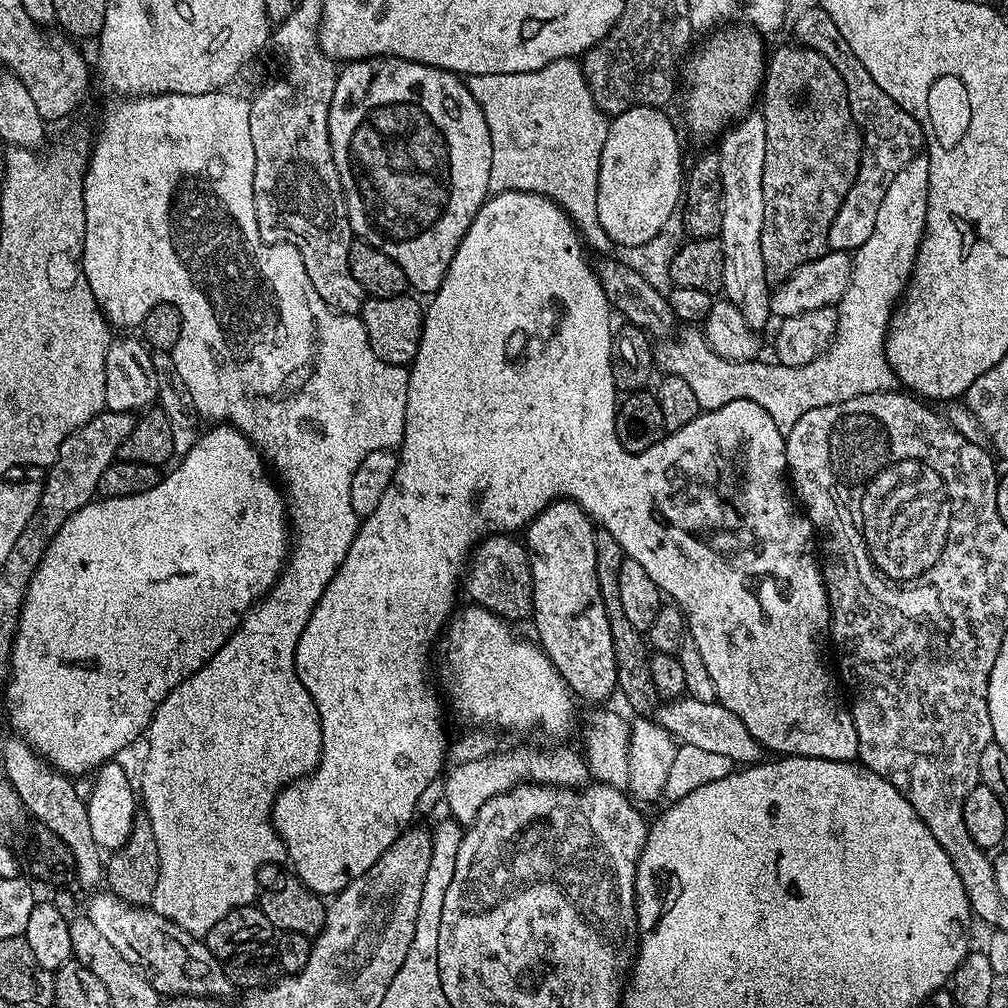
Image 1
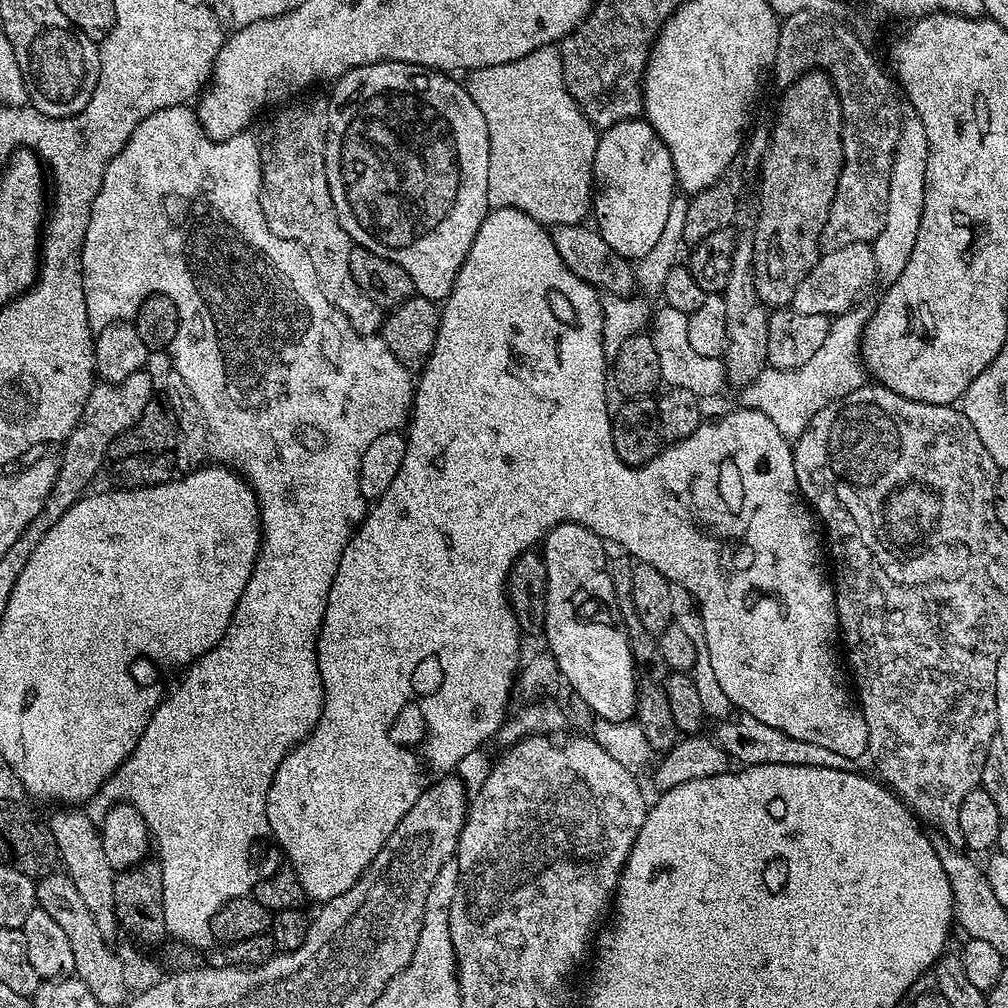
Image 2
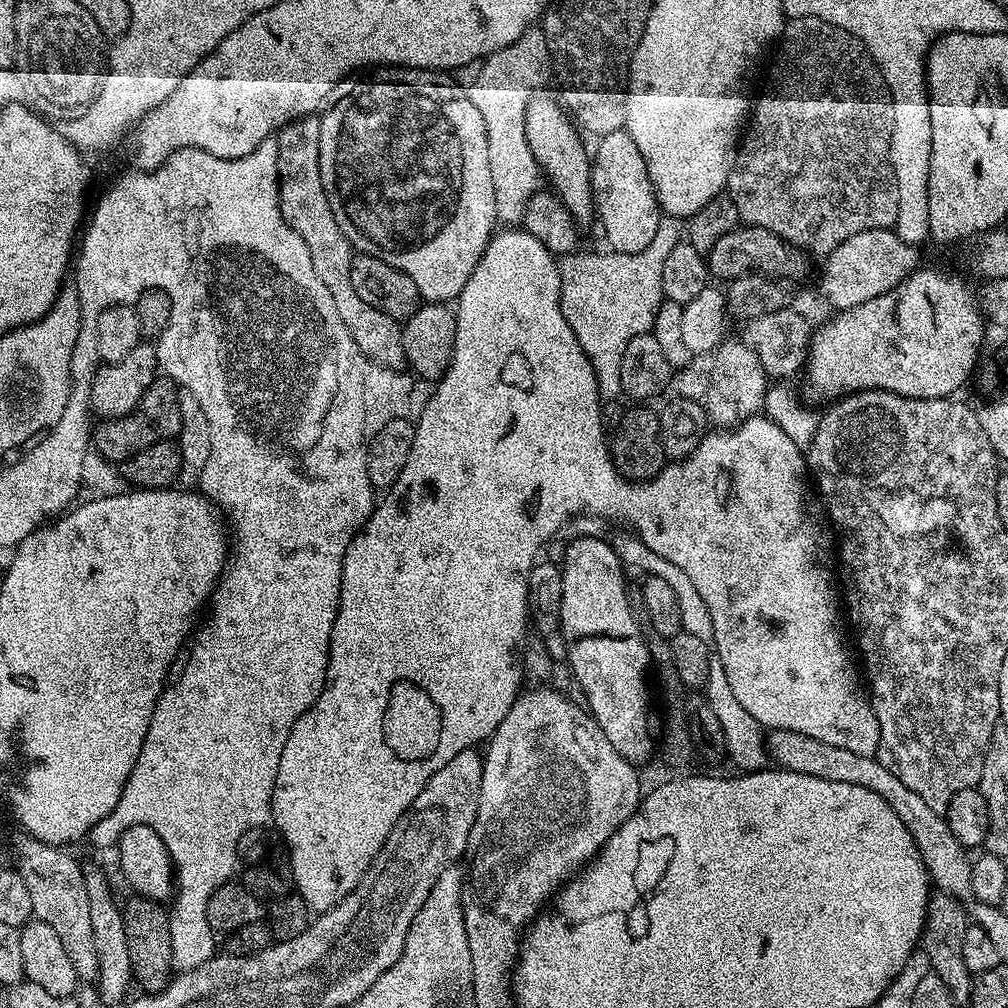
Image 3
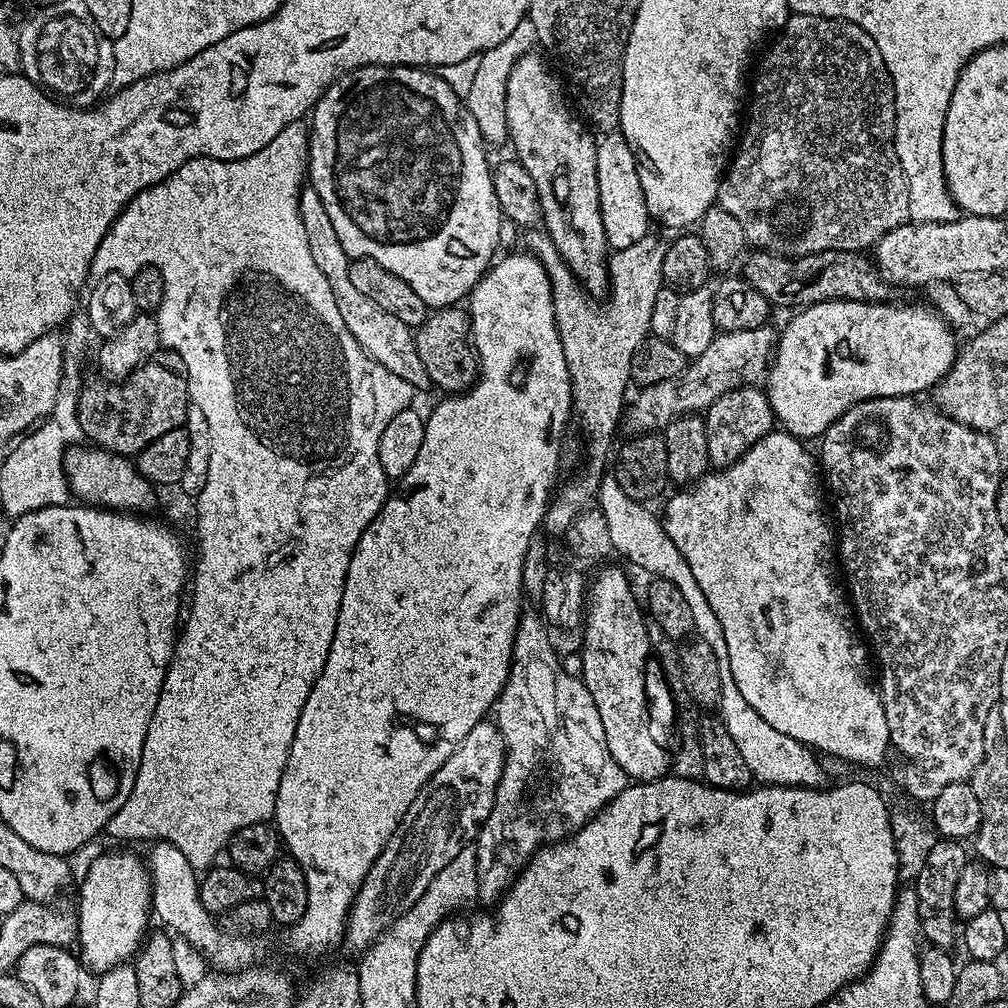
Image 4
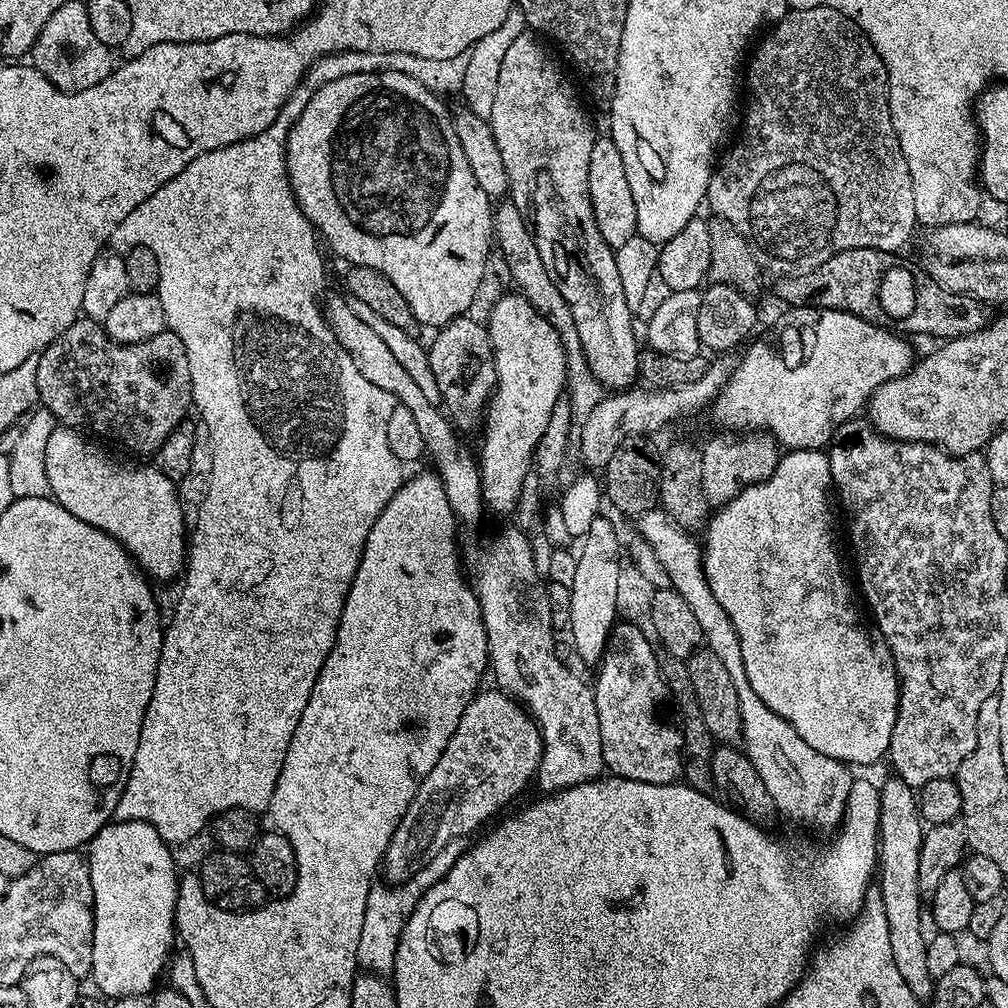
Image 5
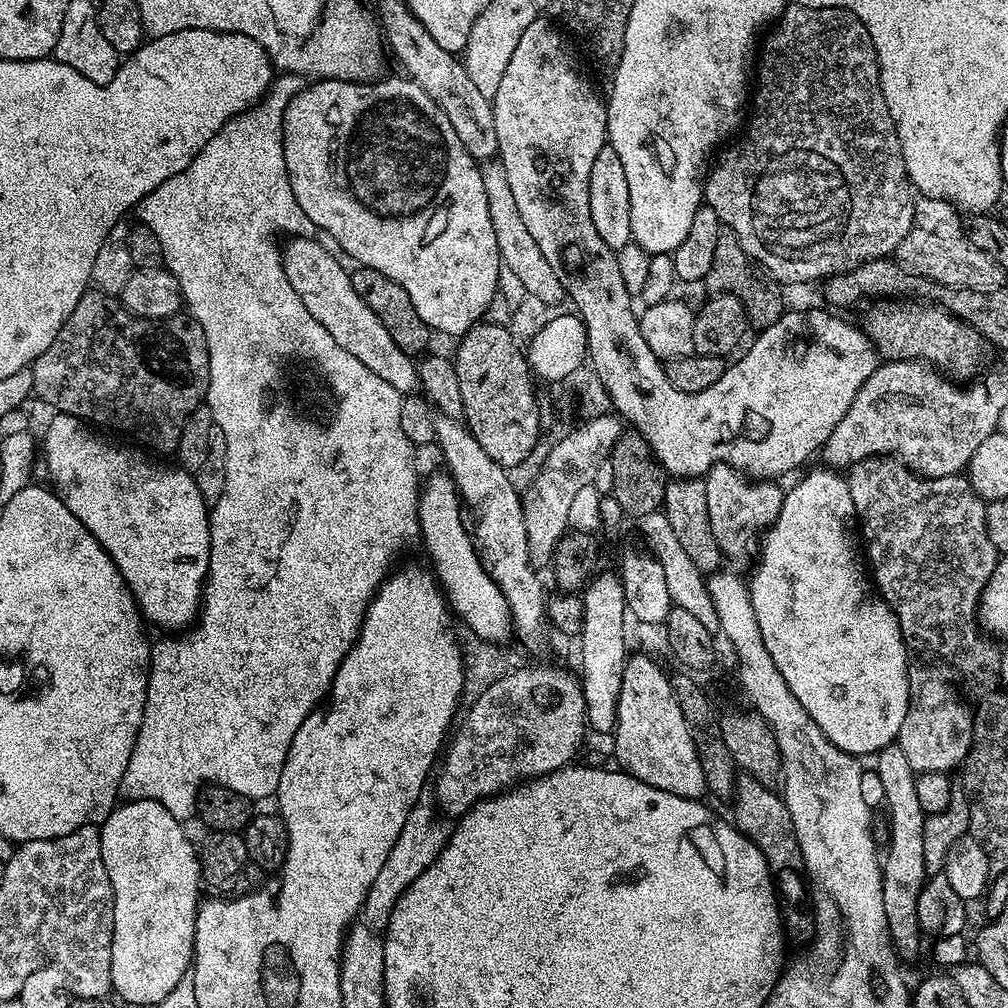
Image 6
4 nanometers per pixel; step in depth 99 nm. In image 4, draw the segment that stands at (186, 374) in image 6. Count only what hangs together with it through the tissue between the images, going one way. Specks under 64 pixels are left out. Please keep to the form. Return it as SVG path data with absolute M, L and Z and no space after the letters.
M161 350L151 360L146 361L142 367L123 377L119 382L104 382L108 384L85 383L84 389L80 392L80 401L78 402L78 422L84 431L84 440L91 442L95 447L104 448L108 452L117 452L120 456L135 458L139 456L141 450L146 446L150 446L150 442L154 442L154 438L162 438L162 434L170 434L170 430L181 427L188 419L188 406L190 403L188 398L188 377L184 374L183 366L182 358L177 352Z

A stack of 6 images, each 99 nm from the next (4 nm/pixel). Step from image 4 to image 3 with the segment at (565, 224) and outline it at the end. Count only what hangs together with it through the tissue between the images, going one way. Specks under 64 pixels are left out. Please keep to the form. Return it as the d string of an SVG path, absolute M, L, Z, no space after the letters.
M551 95L533 96L526 106L525 132L530 153L537 160L537 166L546 177L547 183L548 180L552 183L551 191L564 203L573 220L583 222L593 219L590 152L589 149L584 149L584 144L580 141L581 133L568 113Z

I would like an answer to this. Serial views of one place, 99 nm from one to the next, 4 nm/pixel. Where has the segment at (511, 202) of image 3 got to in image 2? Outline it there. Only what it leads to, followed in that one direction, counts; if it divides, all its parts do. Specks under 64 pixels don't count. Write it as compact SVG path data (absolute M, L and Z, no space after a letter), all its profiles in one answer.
M544 45L526 58L473 69L467 75L466 87L481 111L490 135L487 170L489 209L518 209L545 226L583 223L594 204L593 162L599 133L569 93L559 49L555 45Z

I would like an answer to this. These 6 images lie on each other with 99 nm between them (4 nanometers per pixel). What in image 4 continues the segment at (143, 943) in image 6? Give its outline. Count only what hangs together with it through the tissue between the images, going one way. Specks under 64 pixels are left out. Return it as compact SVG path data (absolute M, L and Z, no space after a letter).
M108 852L88 868L80 884L78 907L78 959L93 974L108 972L135 957L149 931L152 911L152 878L145 861L132 852Z

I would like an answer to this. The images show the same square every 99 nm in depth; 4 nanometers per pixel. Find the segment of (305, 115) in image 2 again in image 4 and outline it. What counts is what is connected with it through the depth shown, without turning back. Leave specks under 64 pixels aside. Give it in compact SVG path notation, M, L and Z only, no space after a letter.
M311 186L300 189L300 217L302 227L306 230L306 242L310 242L310 255L314 257L318 270L326 274L326 282L330 282L330 290L334 290L334 298L338 302L338 314L344 323L344 330L358 342L367 359L386 366L390 374L398 374L398 378L410 382L413 389L429 387L426 366L422 366L422 358L418 358L413 329L408 328L406 322L394 318L394 314L386 314L382 306L374 306L374 302L370 302L366 294L354 290L348 273L350 258L346 250L342 250L342 242L338 242L338 234L330 222L330 214L326 214L326 206L322 206L322 198L318 198L318 194Z

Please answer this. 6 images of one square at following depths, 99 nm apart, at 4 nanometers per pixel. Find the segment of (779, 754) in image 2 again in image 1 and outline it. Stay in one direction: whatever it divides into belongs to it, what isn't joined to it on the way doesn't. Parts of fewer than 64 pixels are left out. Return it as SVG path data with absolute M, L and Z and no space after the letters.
M685 695L679 700L661 703L658 708L658 724L675 737L680 744L698 746L711 753L724 754L736 766L751 766L761 763L762 749L760 743L742 726L742 718L726 710L719 702L696 700Z

